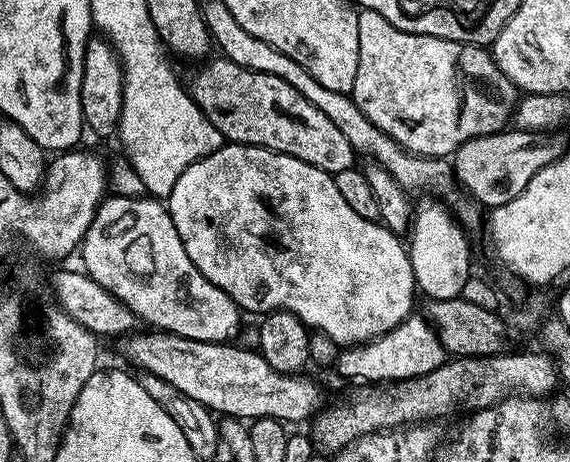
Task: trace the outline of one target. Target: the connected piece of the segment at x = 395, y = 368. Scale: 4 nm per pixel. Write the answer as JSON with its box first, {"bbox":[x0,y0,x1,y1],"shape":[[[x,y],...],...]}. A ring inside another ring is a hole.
{"bbox":[335,314,447,386],"shape":[[[410,314],[406,320],[399,322],[399,326],[395,326],[395,330],[387,330],[387,334],[369,340],[366,344],[351,344],[342,347],[335,365],[335,372],[338,372],[345,380],[361,380],[357,382],[366,382],[373,386],[384,386],[399,380],[416,380],[423,374],[431,374],[431,370],[435,370],[440,364],[446,363],[447,353],[441,345],[436,329],[429,320],[424,315],[417,315]]]}

